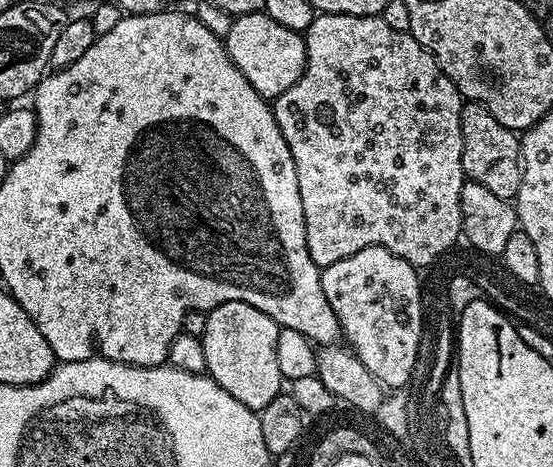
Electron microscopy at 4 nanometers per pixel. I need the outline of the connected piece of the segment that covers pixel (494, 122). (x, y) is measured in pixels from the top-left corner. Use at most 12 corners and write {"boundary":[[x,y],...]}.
{"boundary":[[461,107],[463,171],[512,202],[521,142],[487,107]]}

